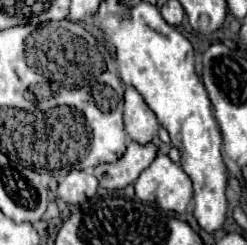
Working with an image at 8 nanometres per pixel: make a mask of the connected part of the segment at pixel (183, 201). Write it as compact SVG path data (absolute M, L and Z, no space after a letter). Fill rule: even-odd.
M158 155L136 181L136 197L156 203L164 211L184 213L192 201L192 181L180 165Z

